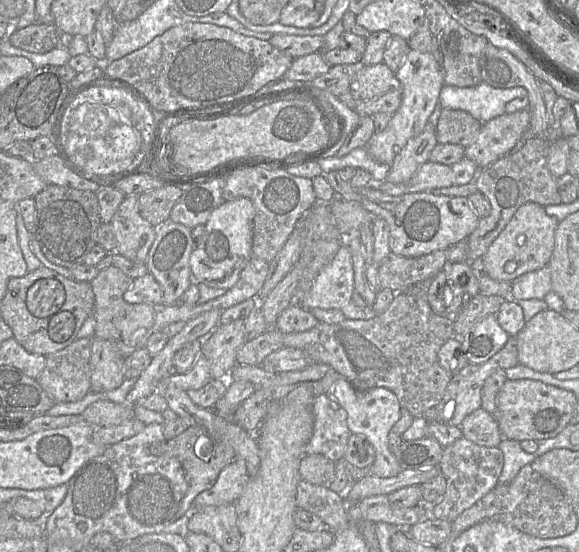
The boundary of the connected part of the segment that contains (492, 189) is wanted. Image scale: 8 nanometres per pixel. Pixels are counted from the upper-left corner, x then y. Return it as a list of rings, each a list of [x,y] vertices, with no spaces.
[[[530,137],[509,154],[479,170],[474,183],[478,191],[489,200],[491,212],[487,217],[479,219],[476,229],[466,239],[468,261],[483,256],[521,205],[533,202],[545,207],[562,203],[557,189],[558,178],[554,177],[547,167],[549,146],[550,142],[545,137]]]

